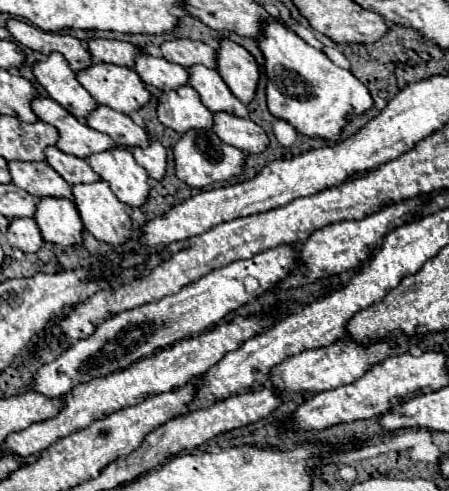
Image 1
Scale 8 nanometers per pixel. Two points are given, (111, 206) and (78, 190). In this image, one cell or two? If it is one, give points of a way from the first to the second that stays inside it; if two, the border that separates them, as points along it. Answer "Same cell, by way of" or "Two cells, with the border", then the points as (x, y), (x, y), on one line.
Same cell, by way of (93, 206)

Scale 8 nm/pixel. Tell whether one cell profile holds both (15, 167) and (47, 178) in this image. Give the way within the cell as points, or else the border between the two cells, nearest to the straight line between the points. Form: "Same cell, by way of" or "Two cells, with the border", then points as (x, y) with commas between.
Same cell, by way of (22, 176)

